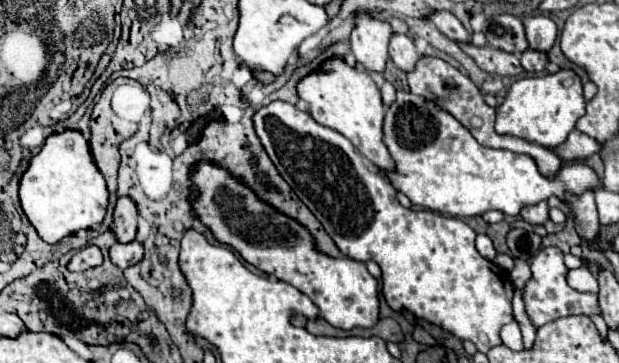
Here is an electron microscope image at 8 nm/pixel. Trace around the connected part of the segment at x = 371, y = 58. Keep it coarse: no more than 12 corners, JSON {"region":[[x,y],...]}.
{"region":[[357,16],[351,50],[369,74],[383,74],[391,26]]}

